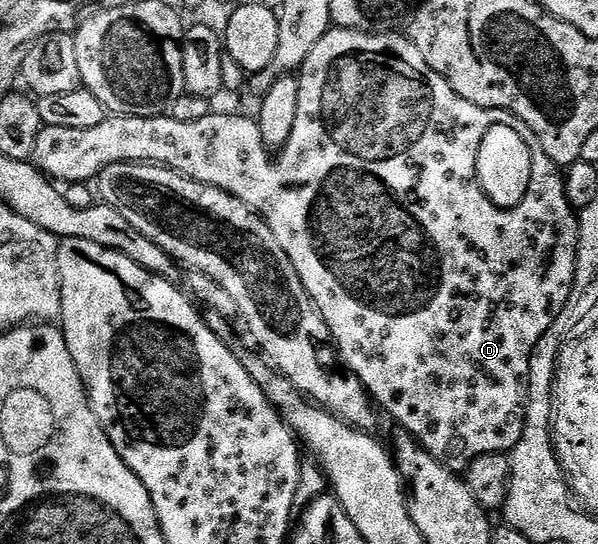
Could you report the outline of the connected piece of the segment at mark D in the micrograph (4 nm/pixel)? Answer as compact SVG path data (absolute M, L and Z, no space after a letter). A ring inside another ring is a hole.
M329 29L322 37L322 41L318 41L318 45L314 45L314 49L310 52L310 57L306 57L303 67L301 67L298 72L298 78L300 80L300 96L298 97L298 117L294 121L294 133L290 133L290 141L288 144L286 144L285 147L279 148L277 155L280 156L278 156L276 160L272 160L271 157L268 156L271 155L270 149L262 141L260 124L255 118L247 119L244 115L216 115L216 113L210 113L206 117L202 117L202 121L178 121L177 119L173 119L171 114L168 113L161 113L159 115L121 115L116 113L111 117L105 117L98 125L94 125L90 129L62 129L61 127L42 126L40 135L37 137L37 143L34 145L31 162L35 163L49 179L59 181L64 185L69 183L88 183L89 181L95 180L102 173L102 169L106 169L115 163L155 163L157 167L168 167L171 171L179 171L180 174L187 175L189 179L197 179L199 183L217 187L226 193L230 193L234 197L238 197L238 201L245 203L251 211L255 211L256 214L263 219L266 225L270 225L270 233L274 233L274 238L278 240L278 245L282 245L282 249L286 249L286 257L290 257L290 261L294 265L294 269L302 281L302 285L306 285L306 293L312 298L314 305L320 311L320 316L324 319L324 323L329 327L331 342L340 350L340 355L344 358L344 363L346 365L345 368L359 377L361 385L367 388L367 393L371 395L373 400L378 404L381 412L389 411L389 413L400 422L399 426L407 431L409 435L415 437L417 443L421 443L443 467L448 467L457 473L467 471L468 466L470 466L473 461L486 453L512 452L514 445L518 445L518 441L522 437L522 429L526 421L530 357L534 353L538 341L542 341L546 329L550 329L550 325L554 325L554 321L560 316L562 309L570 302L573 293L572 286L578 277L578 272L576 270L576 247L580 243L580 224L578 222L577 212L569 205L568 198L566 197L564 171L557 167L554 161L550 161L550 157L546 157L546 149L542 149L540 143L533 142L531 144L532 172L530 173L528 198L523 204L522 209L520 207L495 207L490 201L490 197L486 197L486 193L480 188L480 182L476 176L478 149L482 149L482 137L486 137L486 133L490 133L490 129L494 129L494 125L513 125L514 116L508 111L492 111L488 107L479 107L478 105L474 105L474 101L466 101L462 98L441 75L434 73L434 69L430 69L430 65L426 65L426 57L422 57L422 53L418 53L418 49L413 45L412 40L408 38L407 34ZM551 227L553 233L556 234L556 255L536 255L534 248L524 248L524 239L528 243L533 243L536 247L542 246L544 243L543 231L548 231Z

